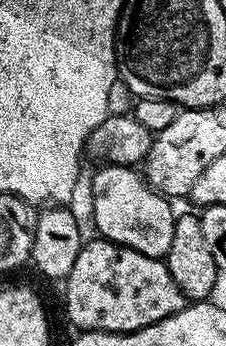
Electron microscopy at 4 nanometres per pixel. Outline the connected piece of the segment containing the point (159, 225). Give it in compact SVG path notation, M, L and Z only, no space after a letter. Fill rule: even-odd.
M118 164L98 167L93 176L93 224L107 240L162 259L171 250L171 234L175 211L168 199L153 191L144 175L136 167L124 168Z

